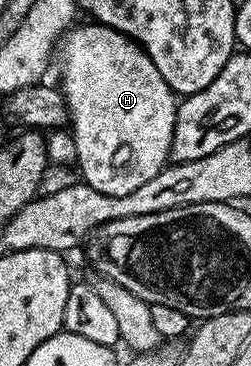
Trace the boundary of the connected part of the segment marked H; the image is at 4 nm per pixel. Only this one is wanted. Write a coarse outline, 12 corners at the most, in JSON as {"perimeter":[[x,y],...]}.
{"perimeter":[[104,23],[61,39],[82,182],[133,193],[168,166],[177,96]]}

